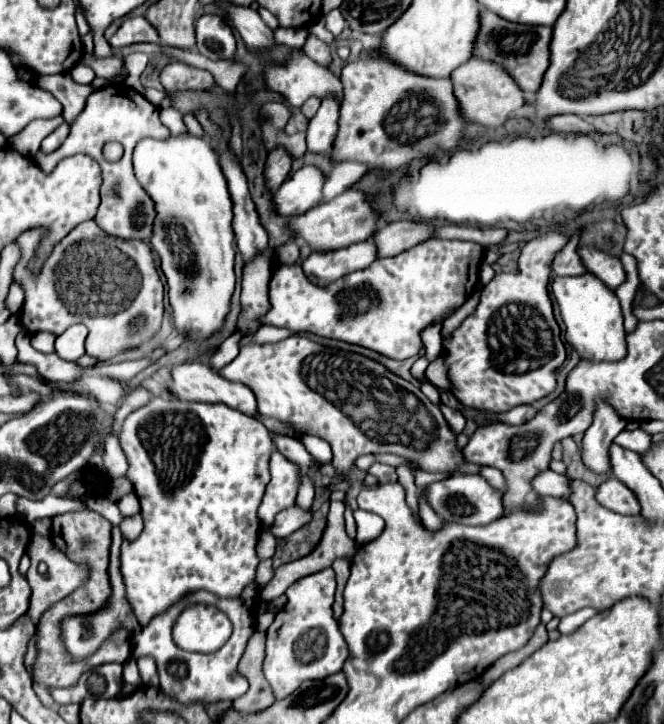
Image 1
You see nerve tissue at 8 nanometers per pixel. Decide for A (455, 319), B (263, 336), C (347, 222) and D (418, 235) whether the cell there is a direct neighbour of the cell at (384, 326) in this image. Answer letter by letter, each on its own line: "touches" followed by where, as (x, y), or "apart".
A: touches (463, 303)
B: touches (278, 327)
C: touches (307, 244)
D: touches (407, 249)

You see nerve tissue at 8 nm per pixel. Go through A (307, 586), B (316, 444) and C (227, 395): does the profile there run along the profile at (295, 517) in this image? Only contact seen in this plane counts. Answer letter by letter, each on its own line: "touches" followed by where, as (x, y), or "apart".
A: apart
B: apart
C: apart

